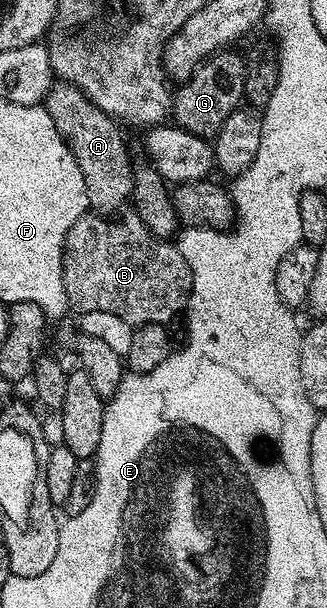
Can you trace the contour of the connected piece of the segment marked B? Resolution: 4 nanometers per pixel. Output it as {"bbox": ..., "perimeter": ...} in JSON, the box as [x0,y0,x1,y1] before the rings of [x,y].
{"bbox":[63,211,191,327],"perimeter":[[[128,211],[124,215],[123,221],[113,220],[107,215],[85,215],[79,222],[72,227],[67,236],[67,244],[63,246],[63,290],[67,296],[66,304],[72,305],[76,309],[76,314],[82,315],[89,311],[109,311],[109,315],[118,315],[125,319],[132,327],[141,325],[167,325],[176,320],[186,310],[187,301],[191,297],[191,268],[189,263],[185,263],[185,255],[181,255],[178,244],[172,243],[167,239],[154,237],[145,227],[145,223],[134,211]]]}

